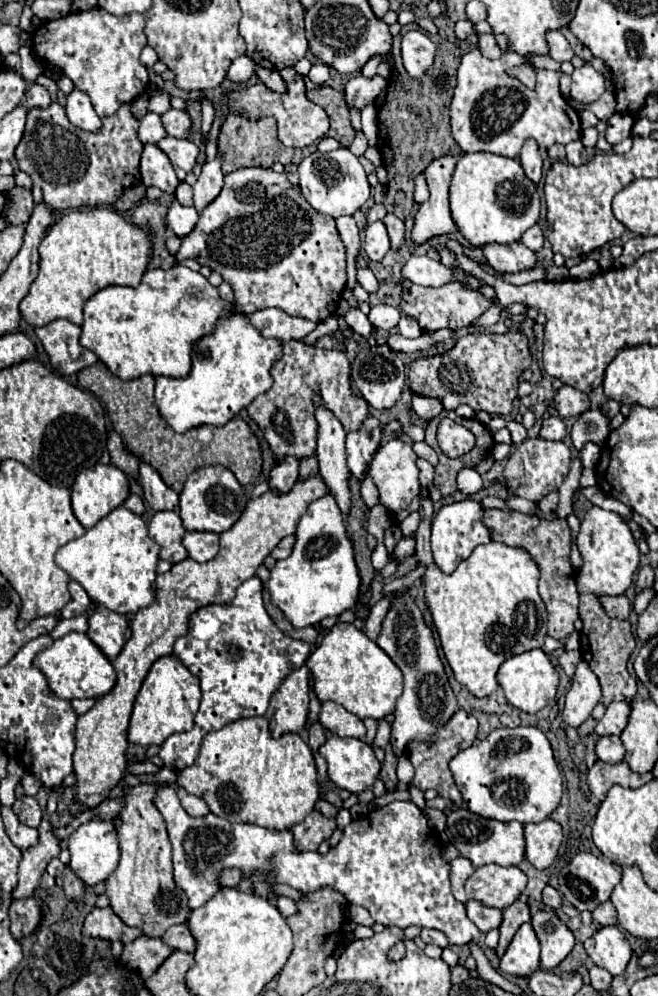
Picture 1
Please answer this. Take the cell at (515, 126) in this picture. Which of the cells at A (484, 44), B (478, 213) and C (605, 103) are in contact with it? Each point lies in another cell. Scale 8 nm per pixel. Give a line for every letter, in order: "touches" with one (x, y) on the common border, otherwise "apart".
A: touches (485, 56)
B: touches (492, 153)
C: touches (573, 105)

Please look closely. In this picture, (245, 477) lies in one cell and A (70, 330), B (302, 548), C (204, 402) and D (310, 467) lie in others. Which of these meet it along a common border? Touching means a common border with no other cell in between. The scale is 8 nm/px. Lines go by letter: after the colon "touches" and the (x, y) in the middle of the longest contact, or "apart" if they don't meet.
A: touches (86, 367)
B: apart
C: touches (171, 426)
D: apart

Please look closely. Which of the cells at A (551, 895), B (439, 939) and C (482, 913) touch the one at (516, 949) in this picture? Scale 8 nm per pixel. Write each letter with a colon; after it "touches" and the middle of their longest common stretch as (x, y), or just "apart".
A: apart
B: apart
C: apart

